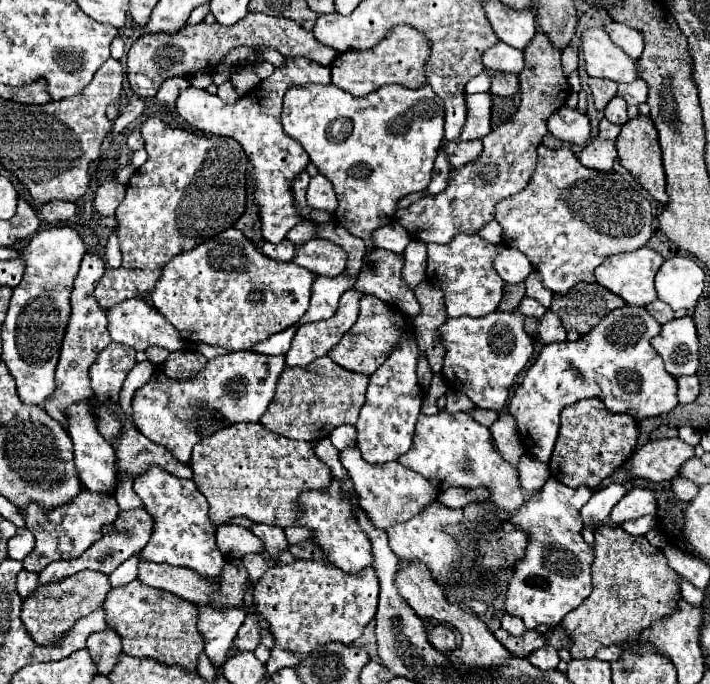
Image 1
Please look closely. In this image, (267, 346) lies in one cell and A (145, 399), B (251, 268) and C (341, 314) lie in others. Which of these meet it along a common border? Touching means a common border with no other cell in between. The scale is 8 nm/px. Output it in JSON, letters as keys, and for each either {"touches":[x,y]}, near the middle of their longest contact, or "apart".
{"A":{"touches":[266,353]},"B":{"touches":[274,334]},"C":{"touches":[291,340]}}

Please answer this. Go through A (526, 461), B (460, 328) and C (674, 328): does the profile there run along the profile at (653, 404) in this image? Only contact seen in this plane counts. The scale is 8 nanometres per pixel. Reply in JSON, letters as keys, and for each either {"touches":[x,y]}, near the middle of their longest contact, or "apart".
{"A":{"touches":[536,458]},"B":{"touches":[509,399]},"C":{"touches":[660,355]}}

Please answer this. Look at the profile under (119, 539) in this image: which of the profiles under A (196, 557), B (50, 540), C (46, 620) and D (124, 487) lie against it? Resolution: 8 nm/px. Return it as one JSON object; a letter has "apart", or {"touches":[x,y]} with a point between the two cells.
{"A":{"touches":[144,545]},"B":{"touches":[71,558]},"C":{"touches":[75,573]},"D":{"touches":[130,509]}}

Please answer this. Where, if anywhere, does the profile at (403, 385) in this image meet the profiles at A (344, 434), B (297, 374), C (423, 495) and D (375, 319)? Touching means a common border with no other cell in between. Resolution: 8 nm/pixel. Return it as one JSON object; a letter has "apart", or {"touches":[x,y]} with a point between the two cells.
{"A":{"touches":[356,434]},"B":{"touches":[363,402]},"C":{"touches":[371,462]},"D":{"touches":[391,352]}}

